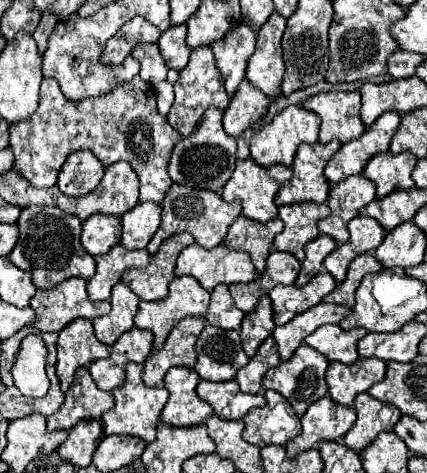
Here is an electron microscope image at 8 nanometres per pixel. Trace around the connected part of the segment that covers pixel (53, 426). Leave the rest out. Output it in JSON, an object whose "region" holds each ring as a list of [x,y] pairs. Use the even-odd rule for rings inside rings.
{"region":[[[78,369],[72,387],[66,391],[66,401],[58,413],[48,417],[48,431],[70,431],[82,419],[100,419],[104,411],[112,409],[114,397],[108,391],[100,391],[88,373],[88,369]]]}

